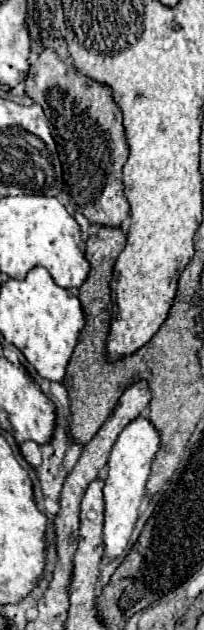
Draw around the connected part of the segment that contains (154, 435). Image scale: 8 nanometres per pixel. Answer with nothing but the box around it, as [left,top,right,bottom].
[104,416,160,560]

